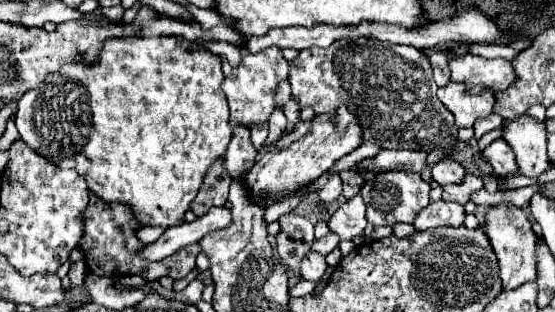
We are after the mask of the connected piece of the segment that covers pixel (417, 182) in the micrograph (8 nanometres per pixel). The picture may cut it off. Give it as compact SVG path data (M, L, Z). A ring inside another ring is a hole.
M382 172L370 176L360 192L366 202L368 222L374 226L392 226L396 222L414 222L418 212L430 204L430 184L416 172Z

